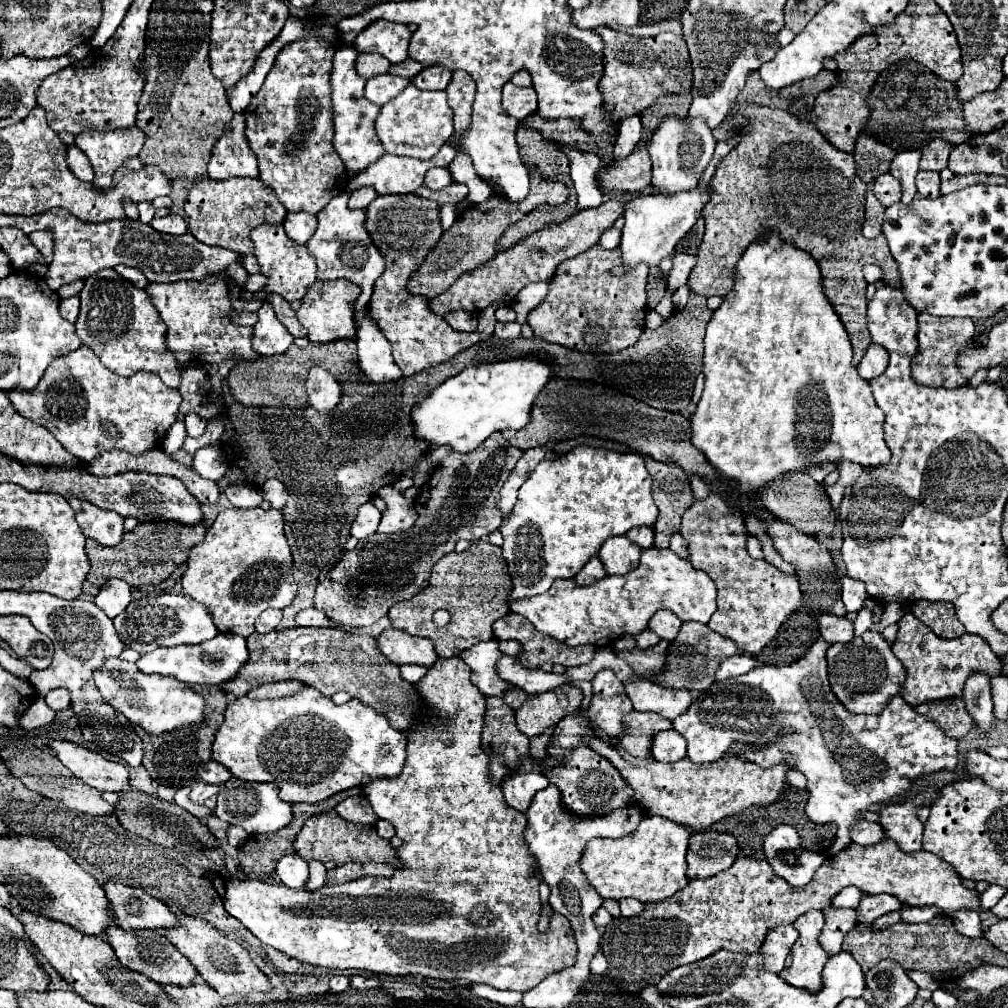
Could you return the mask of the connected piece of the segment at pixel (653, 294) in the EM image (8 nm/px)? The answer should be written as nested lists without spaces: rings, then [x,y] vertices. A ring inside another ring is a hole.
[[[652,267],[652,273],[648,277],[648,307],[654,309],[658,301],[664,297],[664,293],[666,293],[666,281],[660,277],[660,269]]]

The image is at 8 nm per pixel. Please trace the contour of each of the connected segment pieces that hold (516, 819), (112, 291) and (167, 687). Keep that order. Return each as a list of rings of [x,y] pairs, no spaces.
[[[448,657],[448,659],[438,659],[432,669],[428,669],[426,677],[416,685],[418,691],[424,697],[424,703],[432,707],[432,715],[438,719],[438,725],[434,727],[420,727],[418,731],[414,729],[408,737],[408,749],[406,749],[406,763],[404,769],[398,777],[394,779],[376,779],[364,787],[364,795],[368,797],[374,813],[380,819],[388,819],[396,835],[402,839],[402,847],[398,847],[398,859],[402,867],[394,871],[390,879],[386,877],[358,877],[354,881],[346,881],[342,885],[324,885],[318,891],[306,891],[306,889],[290,889],[284,885],[268,885],[262,881],[228,881],[226,883],[226,897],[224,897],[224,907],[226,911],[236,917],[244,927],[248,927],[262,943],[298,959],[310,965],[318,965],[324,969],[364,969],[372,971],[378,975],[424,975],[432,979],[448,979],[448,981],[458,981],[462,979],[464,983],[486,983],[494,989],[510,989],[510,991],[530,991],[536,987],[542,979],[548,975],[568,969],[576,963],[576,935],[572,935],[572,925],[564,915],[552,911],[552,921],[546,933],[540,933],[537,924],[539,921],[542,903],[539,896],[538,875],[536,875],[536,859],[528,853],[528,847],[524,845],[524,829],[526,829],[526,817],[524,813],[512,809],[502,795],[502,789],[488,779],[488,755],[482,753],[480,749],[480,733],[482,733],[482,723],[484,723],[484,703],[486,697],[472,687],[470,681],[470,671],[468,665],[460,657]]]
[[[104,269],[84,279],[80,303],[82,307],[76,321],[76,335],[110,371],[122,377],[134,375],[136,371],[152,371],[160,375],[168,387],[178,389],[180,367],[176,365],[176,359],[166,351],[164,321],[156,307],[150,303],[144,289],[128,283],[122,275],[116,273],[116,269]]]
[[[112,657],[94,673],[94,681],[106,703],[110,703],[130,723],[142,727],[150,735],[172,733],[180,727],[190,727],[204,721],[204,697],[170,675],[146,675],[140,673],[134,663]]]

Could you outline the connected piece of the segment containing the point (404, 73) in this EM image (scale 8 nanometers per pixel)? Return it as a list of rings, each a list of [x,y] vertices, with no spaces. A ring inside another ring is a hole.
[[[408,57],[406,61],[402,61],[402,63],[398,63],[398,65],[392,65],[388,73],[412,79],[412,77],[414,77],[416,73],[420,73],[420,71],[422,71],[422,63],[418,63],[418,61],[414,61],[414,59],[410,59],[410,57]]]

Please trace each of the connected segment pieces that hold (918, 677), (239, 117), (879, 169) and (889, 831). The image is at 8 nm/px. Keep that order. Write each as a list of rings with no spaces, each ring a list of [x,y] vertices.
[[[906,611],[898,621],[898,637],[892,643],[892,653],[902,661],[908,671],[906,683],[902,687],[902,697],[910,705],[920,705],[926,701],[940,701],[940,699],[960,699],[964,691],[964,683],[968,675],[976,671],[984,671],[990,677],[1002,675],[1002,661],[1000,657],[984,643],[984,639],[964,633],[956,639],[940,639],[934,631],[920,623],[912,611]]]
[[[234,113],[224,137],[214,147],[208,163],[208,177],[224,181],[230,177],[258,177],[258,163],[254,151],[248,147],[244,135],[244,113]]]
[[[868,135],[858,137],[852,153],[854,153],[854,159],[856,159],[856,175],[866,185],[874,183],[880,175],[888,173],[888,167],[892,163],[894,155],[896,155],[888,145],[876,141]]]
[[[926,789],[918,793],[910,803],[894,803],[880,809],[880,825],[886,835],[894,839],[904,853],[916,853],[922,849],[922,829],[924,825],[916,817],[918,805],[930,805],[936,799],[938,789]]]

